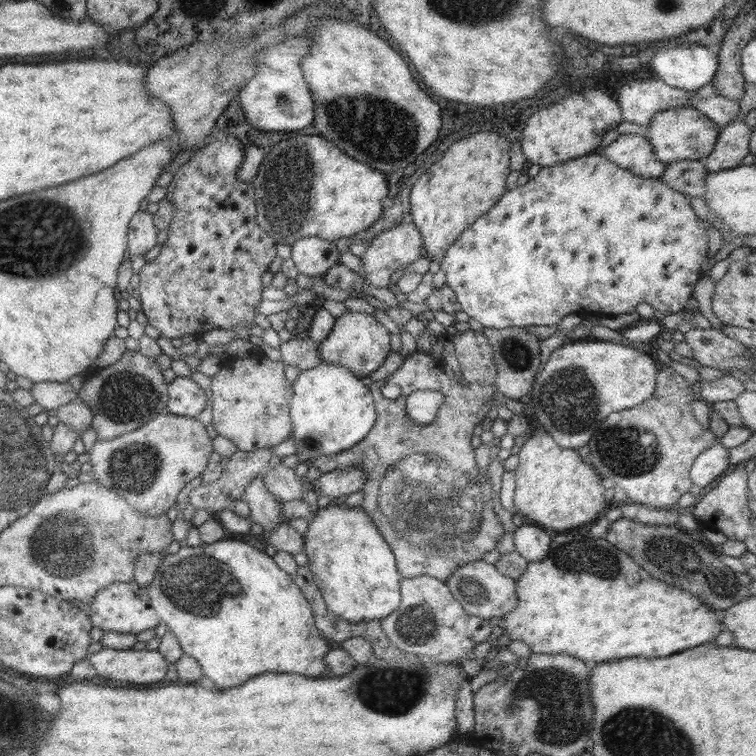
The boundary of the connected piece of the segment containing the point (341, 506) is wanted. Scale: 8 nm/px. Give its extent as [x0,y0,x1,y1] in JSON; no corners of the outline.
[303,501,402,624]

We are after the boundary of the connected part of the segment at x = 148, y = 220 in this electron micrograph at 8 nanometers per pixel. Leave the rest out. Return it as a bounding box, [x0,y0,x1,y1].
[128,211,159,258]

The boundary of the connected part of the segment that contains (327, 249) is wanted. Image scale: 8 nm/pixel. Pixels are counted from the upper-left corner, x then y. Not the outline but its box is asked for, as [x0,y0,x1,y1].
[291,237,339,276]

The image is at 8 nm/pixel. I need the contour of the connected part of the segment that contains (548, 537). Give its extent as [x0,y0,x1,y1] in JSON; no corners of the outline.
[513,521,554,562]

